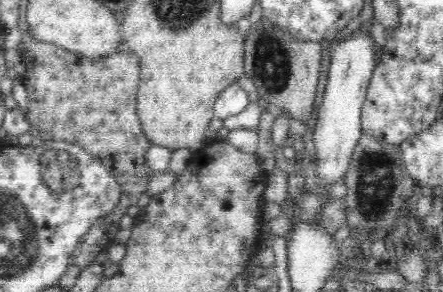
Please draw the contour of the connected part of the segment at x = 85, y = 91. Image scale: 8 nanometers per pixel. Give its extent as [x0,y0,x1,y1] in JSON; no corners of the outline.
[22,32,153,269]

